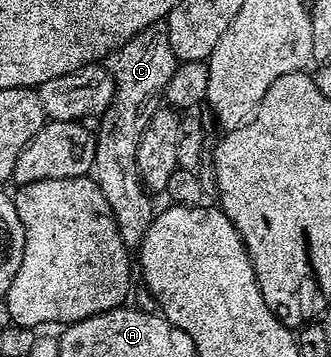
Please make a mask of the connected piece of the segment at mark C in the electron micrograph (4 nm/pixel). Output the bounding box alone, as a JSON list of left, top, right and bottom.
[92,24,178,248]

